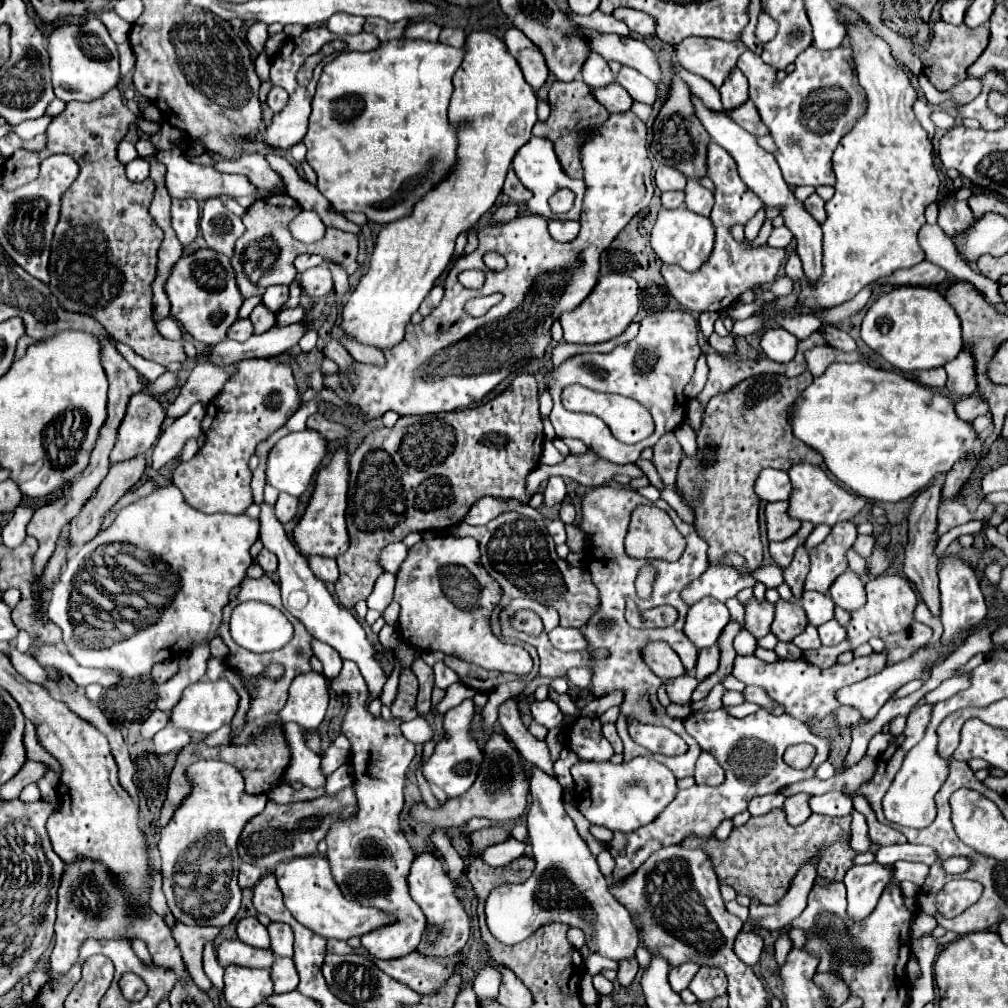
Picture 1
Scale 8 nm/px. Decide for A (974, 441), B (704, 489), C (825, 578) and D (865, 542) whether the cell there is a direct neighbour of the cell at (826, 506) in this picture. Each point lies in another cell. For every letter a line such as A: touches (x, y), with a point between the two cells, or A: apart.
A: touches (853, 492)
B: touches (803, 461)
C: touches (843, 522)
D: apart

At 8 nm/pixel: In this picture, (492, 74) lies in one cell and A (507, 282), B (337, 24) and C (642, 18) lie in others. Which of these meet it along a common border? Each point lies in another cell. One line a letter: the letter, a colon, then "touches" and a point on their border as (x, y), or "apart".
A: touches (400, 341)
B: apart
C: apart

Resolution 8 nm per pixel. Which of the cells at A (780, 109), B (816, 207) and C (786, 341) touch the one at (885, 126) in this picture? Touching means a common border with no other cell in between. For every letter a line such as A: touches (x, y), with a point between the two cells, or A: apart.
A: touches (859, 116)
B: touches (824, 212)
C: apart

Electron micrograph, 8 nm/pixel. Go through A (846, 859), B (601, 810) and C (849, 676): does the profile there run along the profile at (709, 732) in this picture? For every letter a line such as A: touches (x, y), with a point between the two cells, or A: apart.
A: touches (696, 834)
B: touches (652, 819)
C: touches (795, 717)

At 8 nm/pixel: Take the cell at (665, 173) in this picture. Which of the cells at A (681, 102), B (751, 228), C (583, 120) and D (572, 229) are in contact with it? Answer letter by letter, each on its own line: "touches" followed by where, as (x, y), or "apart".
A: touches (675, 169)
B: apart
C: apart
D: apart

